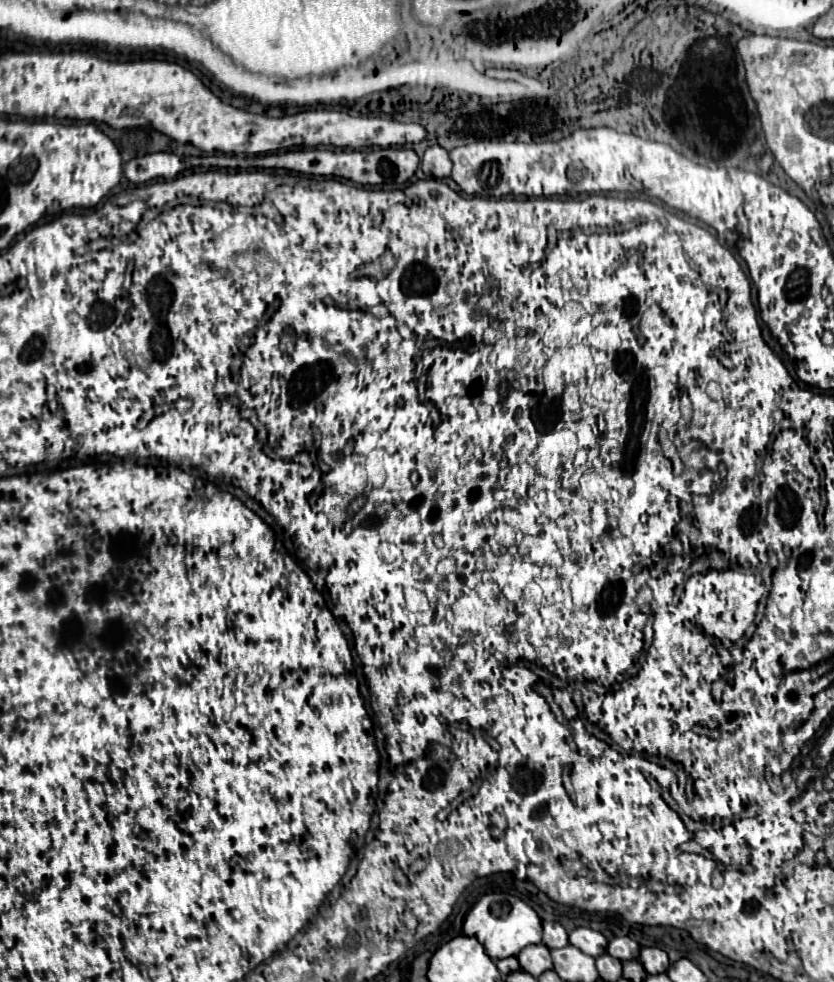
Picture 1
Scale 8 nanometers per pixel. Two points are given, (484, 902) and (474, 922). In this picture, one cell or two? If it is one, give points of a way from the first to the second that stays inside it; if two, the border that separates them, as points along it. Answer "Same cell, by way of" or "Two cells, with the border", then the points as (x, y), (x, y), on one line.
Same cell, by way of (478, 912)

